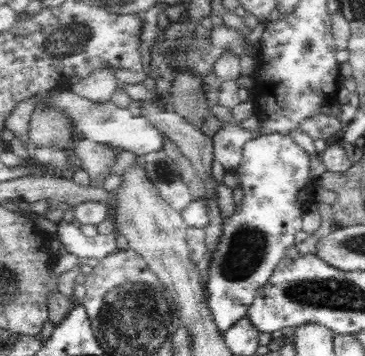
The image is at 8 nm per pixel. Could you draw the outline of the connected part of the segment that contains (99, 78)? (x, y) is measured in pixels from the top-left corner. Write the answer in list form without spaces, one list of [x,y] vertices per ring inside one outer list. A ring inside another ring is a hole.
[[[106,65],[101,70],[94,71],[88,80],[80,80],[78,84],[70,85],[70,90],[92,102],[103,103],[110,100],[118,86],[120,85],[114,67]]]

